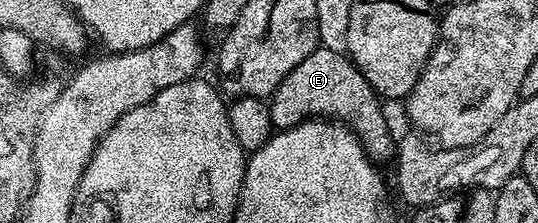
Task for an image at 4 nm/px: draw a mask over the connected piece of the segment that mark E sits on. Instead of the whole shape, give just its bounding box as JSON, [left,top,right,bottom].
[269,46,396,163]

